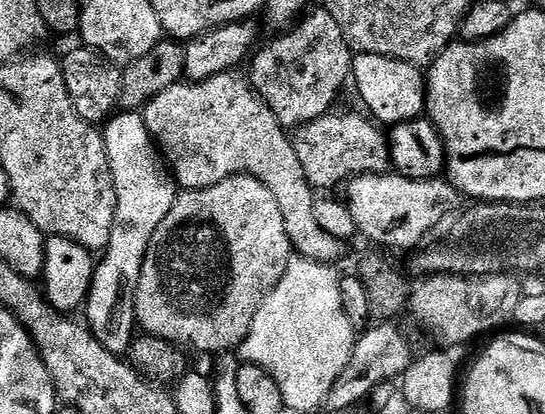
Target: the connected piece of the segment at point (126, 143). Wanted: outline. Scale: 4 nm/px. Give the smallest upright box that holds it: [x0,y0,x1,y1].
[87,111,179,357]

